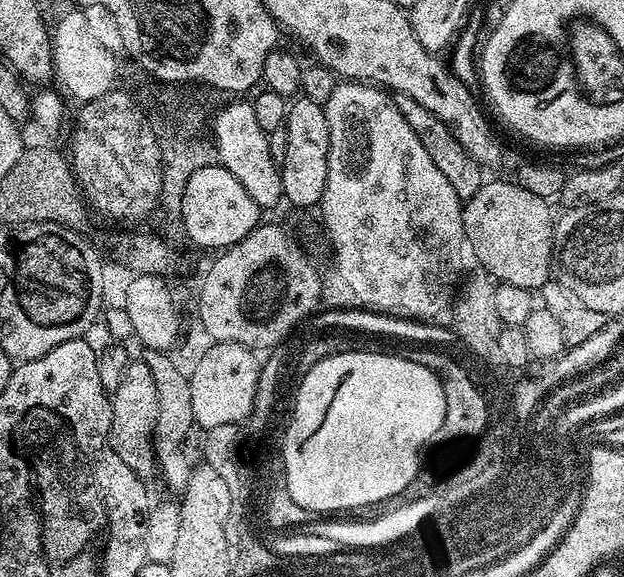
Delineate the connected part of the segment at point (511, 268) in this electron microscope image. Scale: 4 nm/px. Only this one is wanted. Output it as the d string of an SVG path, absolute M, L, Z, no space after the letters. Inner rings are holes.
M485 180L478 192L463 202L464 236L473 249L475 264L497 282L540 291L554 273L554 212L548 205L545 198L526 191L515 180Z

